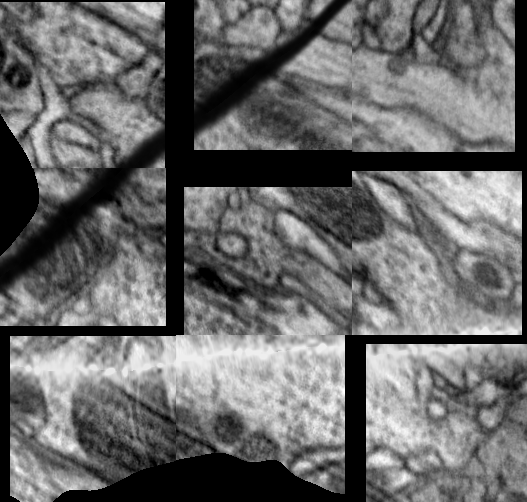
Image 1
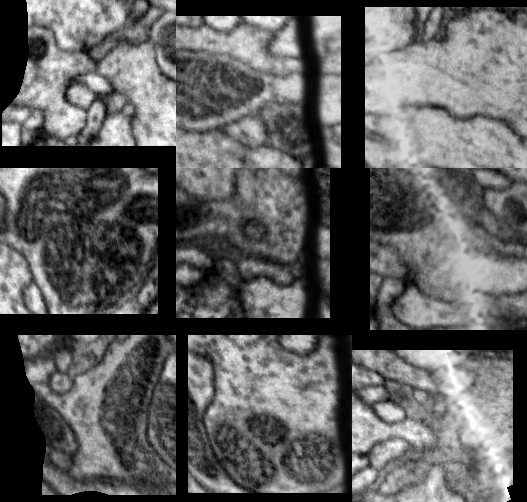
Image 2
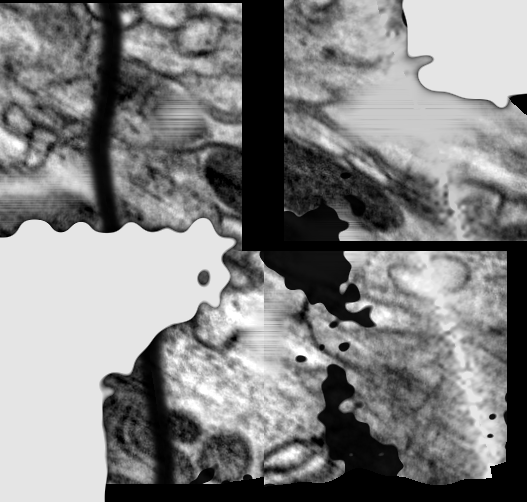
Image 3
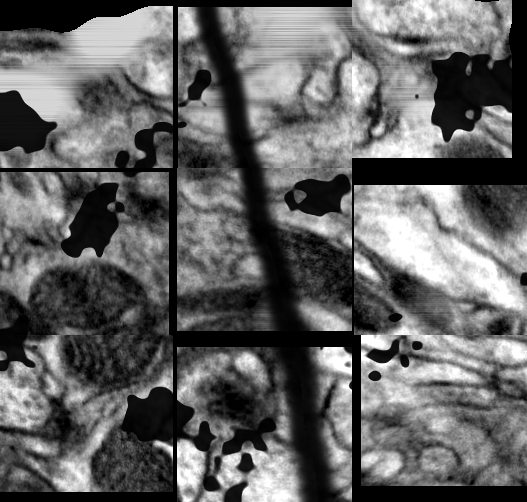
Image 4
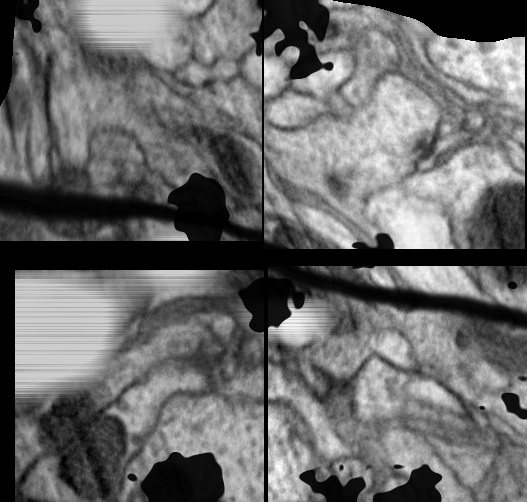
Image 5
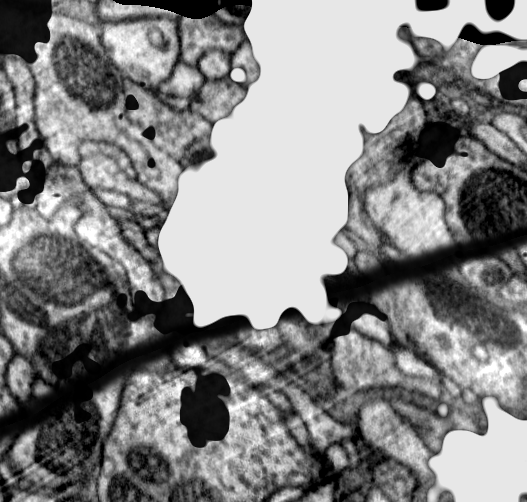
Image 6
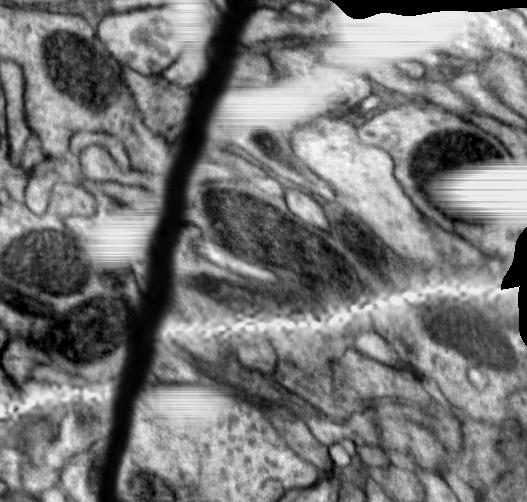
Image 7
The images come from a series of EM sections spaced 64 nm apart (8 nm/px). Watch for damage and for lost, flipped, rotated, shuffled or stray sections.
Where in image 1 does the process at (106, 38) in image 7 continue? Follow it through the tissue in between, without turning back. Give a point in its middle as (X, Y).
(207, 22)

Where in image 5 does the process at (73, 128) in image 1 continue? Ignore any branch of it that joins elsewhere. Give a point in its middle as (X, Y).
(39, 150)

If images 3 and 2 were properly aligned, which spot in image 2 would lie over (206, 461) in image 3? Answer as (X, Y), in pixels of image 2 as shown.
(289, 464)

